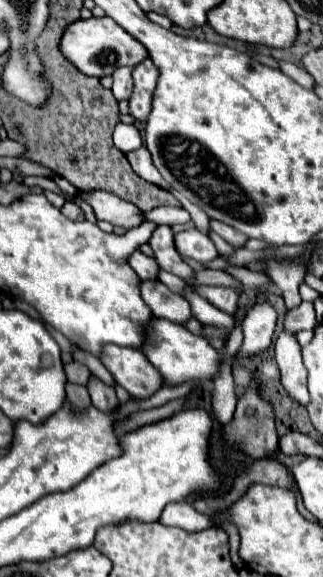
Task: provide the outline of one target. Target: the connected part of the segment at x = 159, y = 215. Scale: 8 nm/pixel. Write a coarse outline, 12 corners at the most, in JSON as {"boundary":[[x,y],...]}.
{"boundary":[[153,208],[143,212],[155,224],[185,224],[191,220],[183,208]]}

